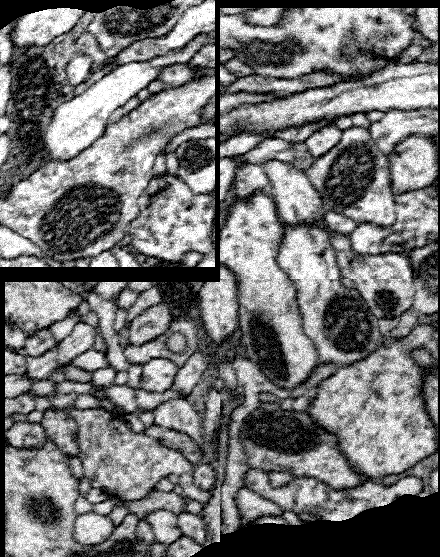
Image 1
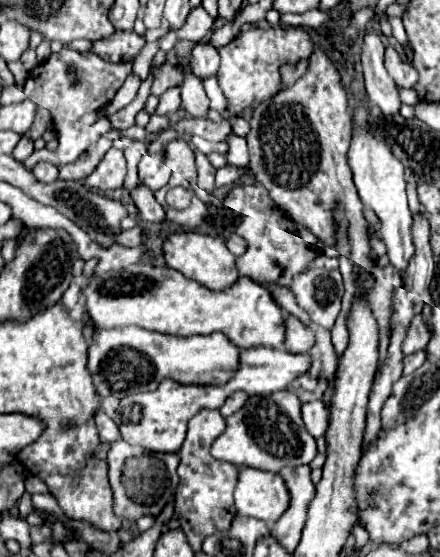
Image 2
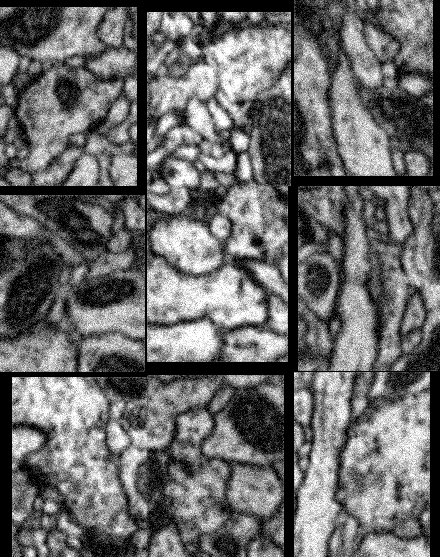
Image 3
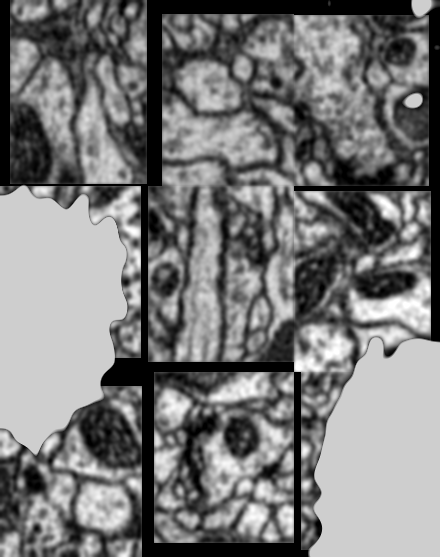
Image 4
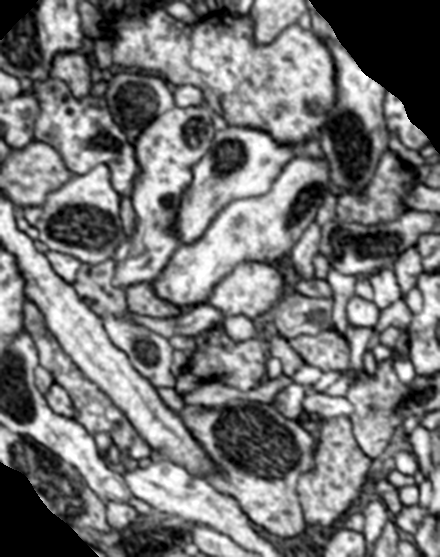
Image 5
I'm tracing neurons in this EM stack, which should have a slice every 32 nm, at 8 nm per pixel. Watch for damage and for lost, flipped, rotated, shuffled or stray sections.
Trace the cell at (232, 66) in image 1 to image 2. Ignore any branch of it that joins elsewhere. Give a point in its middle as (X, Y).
(417, 360)

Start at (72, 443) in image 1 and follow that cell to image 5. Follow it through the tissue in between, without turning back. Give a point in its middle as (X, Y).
(381, 405)

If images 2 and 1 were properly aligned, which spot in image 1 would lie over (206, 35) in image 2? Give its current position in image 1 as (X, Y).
(18, 351)

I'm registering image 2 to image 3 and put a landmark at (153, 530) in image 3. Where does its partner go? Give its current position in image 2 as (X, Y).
(160, 531)

